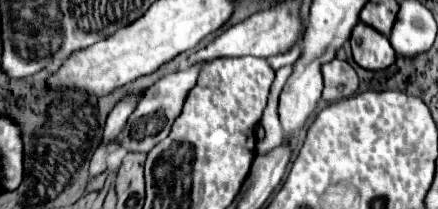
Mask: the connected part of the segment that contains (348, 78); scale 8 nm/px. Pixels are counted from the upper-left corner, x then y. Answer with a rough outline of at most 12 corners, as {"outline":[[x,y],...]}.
{"outline":[[344,60],[322,64],[322,98],[348,98],[358,90],[358,74]]}

